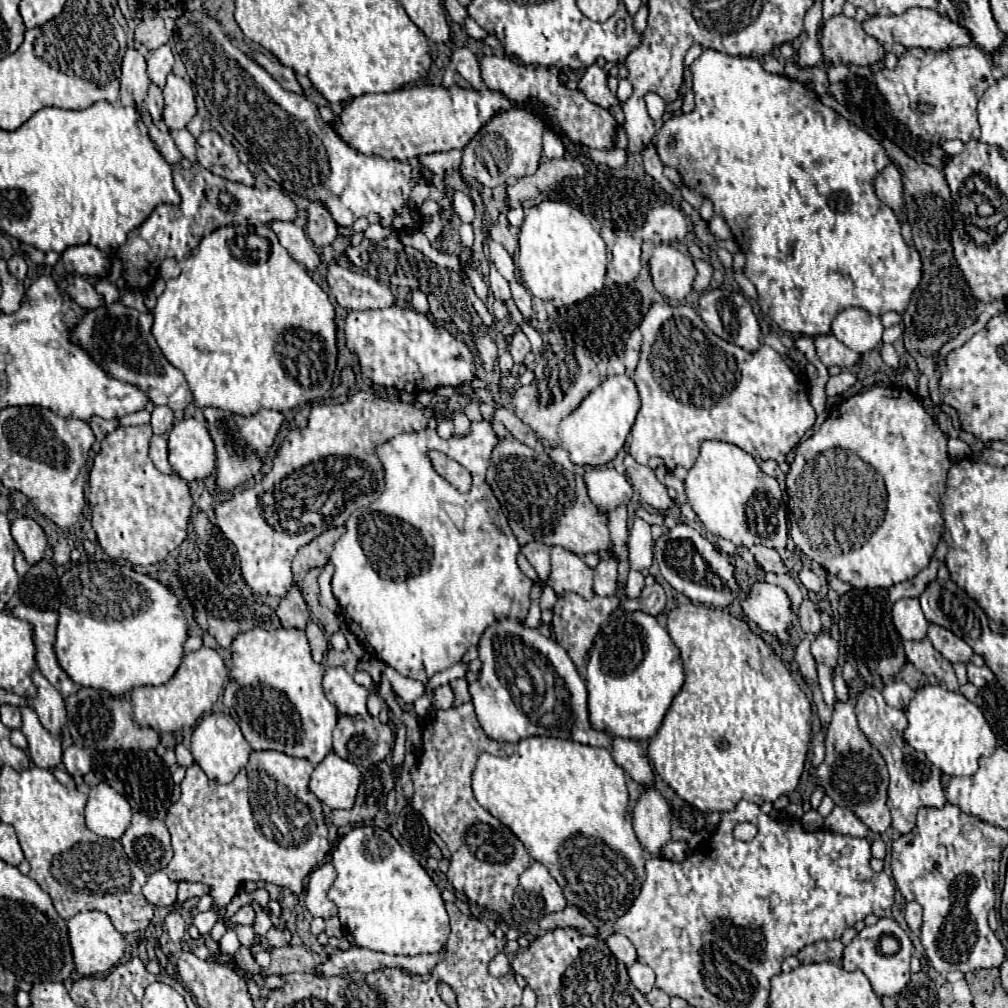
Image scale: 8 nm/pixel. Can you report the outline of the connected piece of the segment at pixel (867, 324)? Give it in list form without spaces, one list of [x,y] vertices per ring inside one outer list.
[[[848,307],[832,323],[832,335],[856,353],[868,353],[882,343],[882,323],[864,309]]]

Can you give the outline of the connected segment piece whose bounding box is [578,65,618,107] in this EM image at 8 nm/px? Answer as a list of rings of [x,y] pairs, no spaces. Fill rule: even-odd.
[[[592,65],[586,69],[584,77],[578,83],[578,89],[596,105],[600,107],[612,107],[618,103],[618,99],[608,91],[606,87],[606,71],[600,69],[598,65]]]

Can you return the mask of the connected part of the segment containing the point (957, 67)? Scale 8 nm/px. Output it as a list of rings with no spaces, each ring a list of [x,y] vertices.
[[[954,47],[946,51],[906,49],[896,69],[882,69],[872,77],[894,117],[924,141],[942,143],[960,139],[966,143],[980,137],[976,103],[982,93],[994,85],[994,77],[992,61],[988,61],[978,47]]]

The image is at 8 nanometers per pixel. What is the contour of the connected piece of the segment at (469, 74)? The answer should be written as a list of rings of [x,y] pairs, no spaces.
[[[466,47],[454,49],[450,63],[456,67],[456,71],[474,87],[474,89],[482,89],[482,77],[480,77],[480,67],[478,67],[478,57],[468,51]]]

